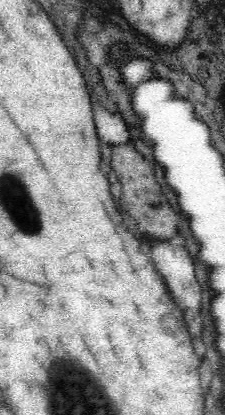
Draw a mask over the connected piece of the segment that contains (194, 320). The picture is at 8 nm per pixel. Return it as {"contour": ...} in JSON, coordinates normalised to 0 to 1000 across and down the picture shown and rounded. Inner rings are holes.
{"contour":[[[698,576],[671,588],[676,629],[724,665],[724,677],[760,706],[769,723],[796,735],[796,745],[822,757],[822,771],[840,781],[840,802],[849,814],[893,805],[893,723],[902,723],[902,699],[893,699],[893,675],[884,675],[884,646],[867,646],[858,617],[822,590],[764,588],[751,576]],[[876,660],[876,665],[867,665]]]}

